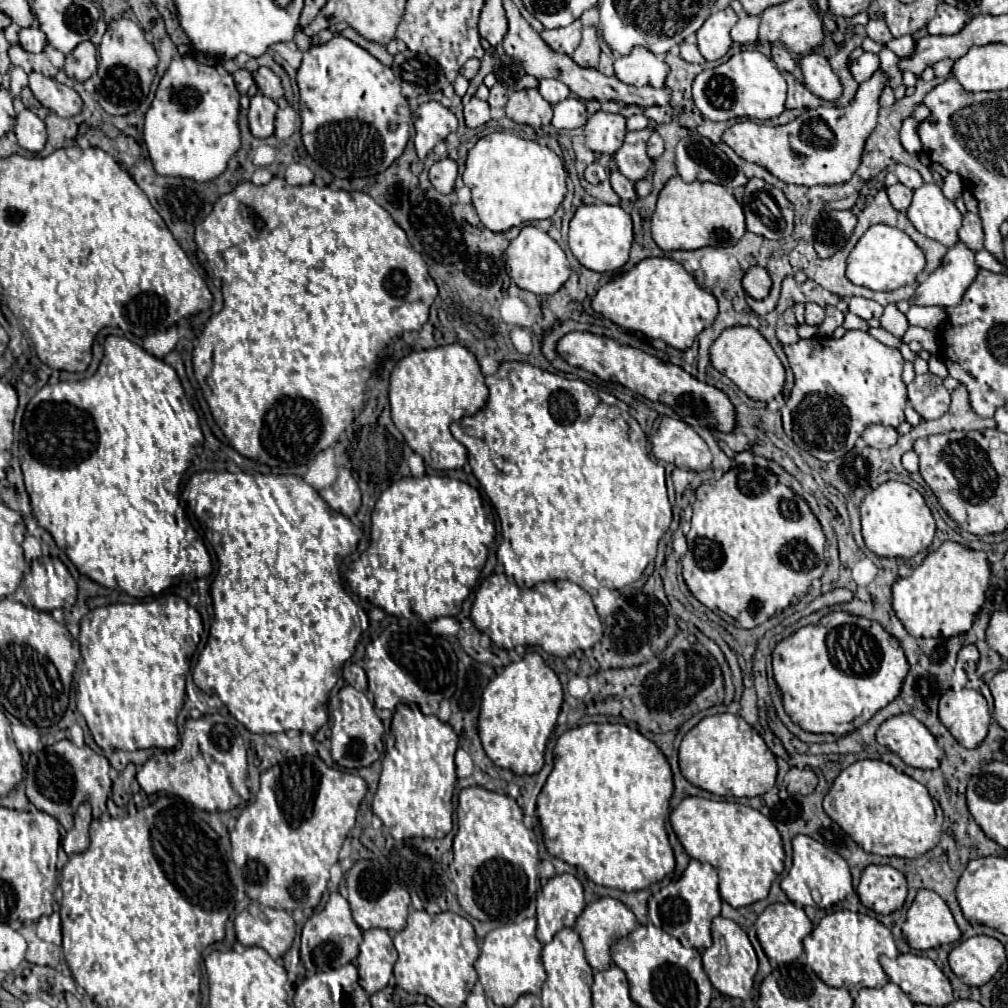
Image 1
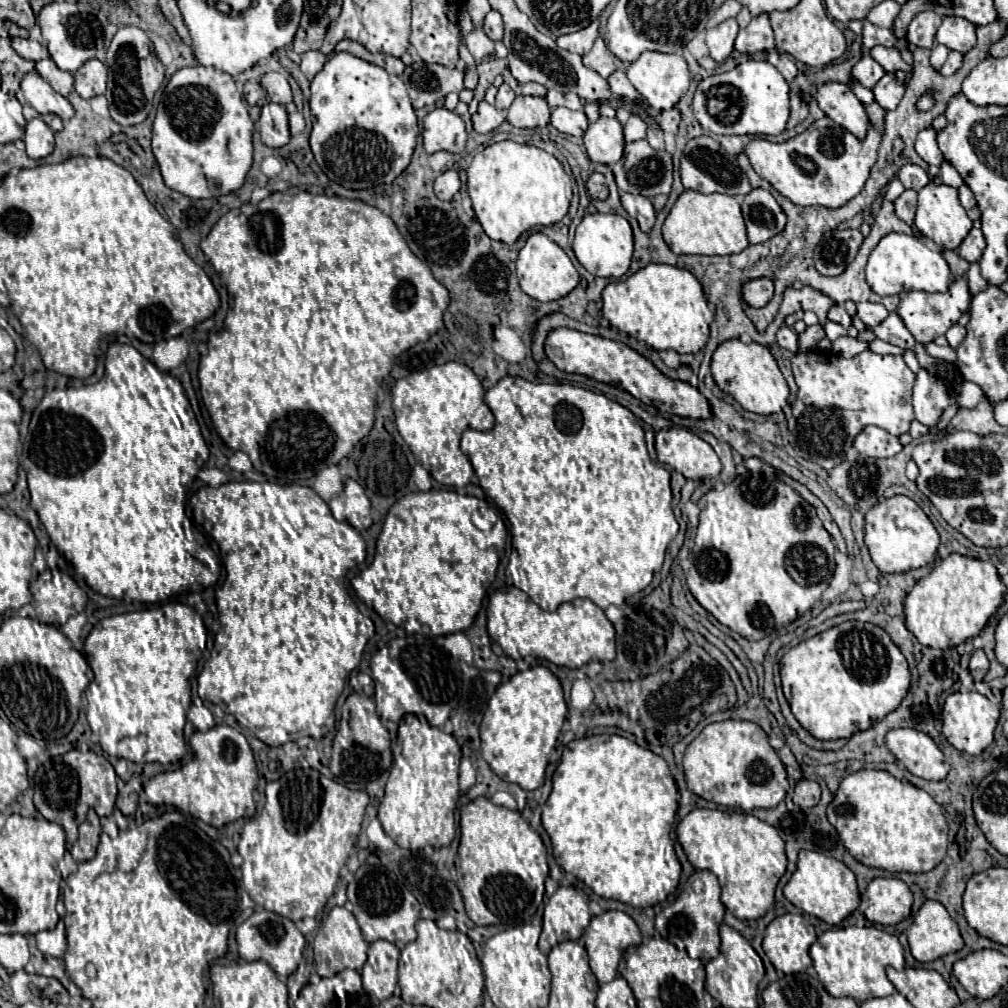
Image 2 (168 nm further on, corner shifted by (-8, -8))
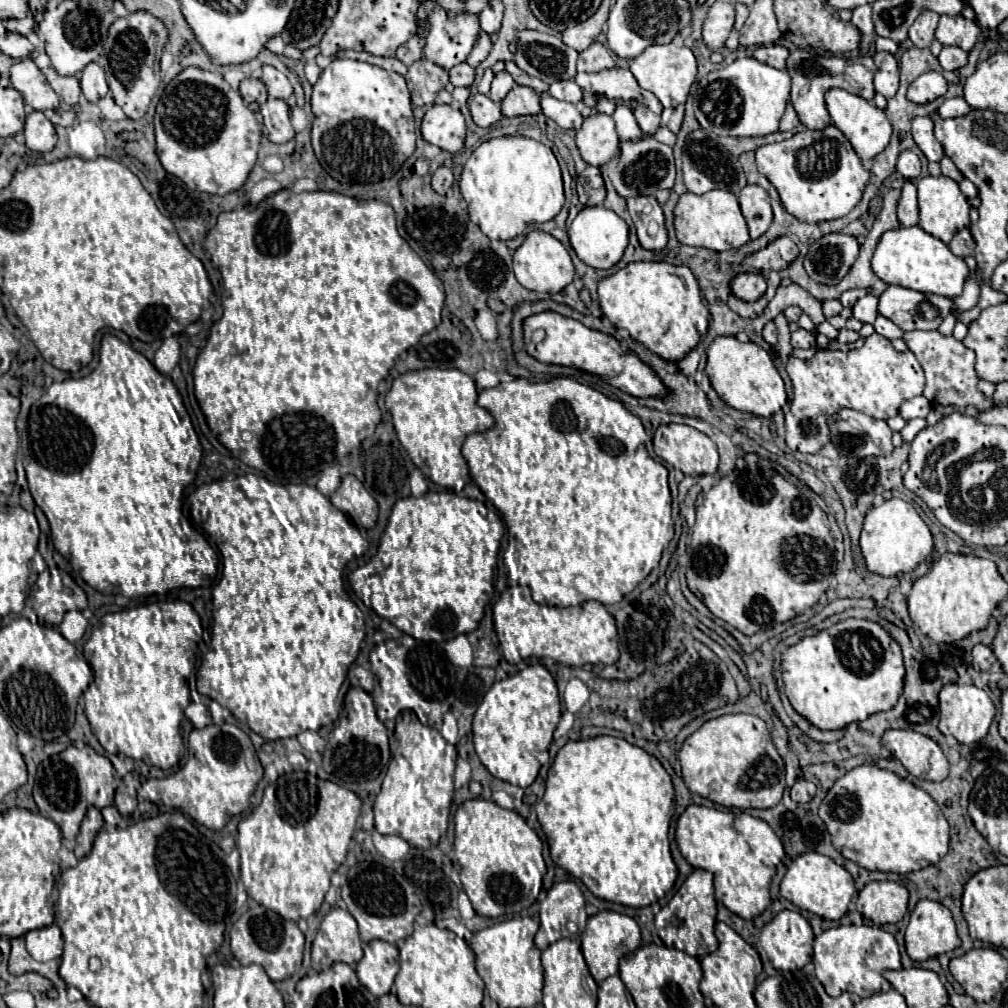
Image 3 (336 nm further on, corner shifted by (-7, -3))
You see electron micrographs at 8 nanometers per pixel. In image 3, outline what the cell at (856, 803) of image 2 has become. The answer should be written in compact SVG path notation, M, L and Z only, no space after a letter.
M873 764L857 766L843 774L833 788L827 792L819 806L819 818L825 822L827 832L831 834L833 846L851 862L859 864L865 870L881 870L881 872L915 872L937 864L947 854L949 844L949 824L935 804L935 800L921 788L911 782L899 778L893 772L881 770Z

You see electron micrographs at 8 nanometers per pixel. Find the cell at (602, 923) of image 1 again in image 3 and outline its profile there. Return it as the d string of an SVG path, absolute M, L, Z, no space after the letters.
M599 912L595 916L591 916L587 920L585 932L581 934L581 952L585 956L585 962L589 966L591 976L601 982L613 974L619 972L619 960L629 954L635 952L641 944L641 932L639 926L633 918L625 916L625 914L617 914L617 912Z

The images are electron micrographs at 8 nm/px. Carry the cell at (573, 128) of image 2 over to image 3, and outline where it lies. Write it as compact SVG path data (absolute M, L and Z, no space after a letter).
M547 92L541 94L541 112L565 130L579 130L583 124L583 116L573 104L561 102L553 96L549 96Z

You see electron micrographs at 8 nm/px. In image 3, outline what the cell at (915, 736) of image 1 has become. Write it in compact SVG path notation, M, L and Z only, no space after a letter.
M887 730L881 742L915 778L931 782L941 782L947 778L949 762L937 742L929 736L913 730Z

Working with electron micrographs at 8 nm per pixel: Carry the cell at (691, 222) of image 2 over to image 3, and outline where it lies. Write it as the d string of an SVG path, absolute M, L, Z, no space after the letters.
M711 190L701 196L685 192L675 208L675 232L681 244L711 248L717 252L739 248L749 242L747 222L739 210L737 196L727 190Z

